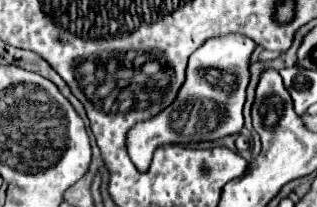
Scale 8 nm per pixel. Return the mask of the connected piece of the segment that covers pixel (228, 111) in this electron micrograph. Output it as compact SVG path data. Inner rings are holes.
M226 34L226 36L218 36L218 38L210 38L206 40L188 60L188 68L186 68L186 80L182 84L182 88L178 90L176 100L164 108L160 114L156 114L150 120L142 120L138 124L134 124L130 128L130 160L138 170L148 170L152 154L158 146L162 144L192 144L192 142L202 142L202 140L218 140L224 138L228 134L238 134L244 126L244 118L242 118L242 106L246 100L246 86L248 86L248 62L250 62L250 54L254 50L254 42L246 36L240 34Z

